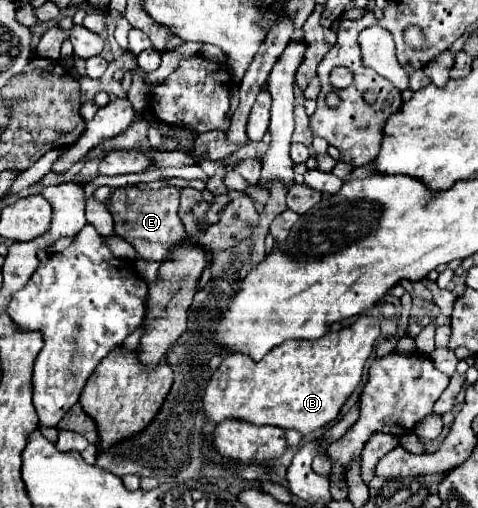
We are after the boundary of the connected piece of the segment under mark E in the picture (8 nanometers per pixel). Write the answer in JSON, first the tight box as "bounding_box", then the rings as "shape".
{"bounding_box":[110,186,186,262],"shape":[[[138,186],[116,188],[110,198],[110,212],[116,220],[116,234],[134,246],[140,256],[148,256],[148,260],[162,262],[176,244],[186,238],[186,230],[178,218],[178,188],[158,188],[158,190],[142,190]]]}

